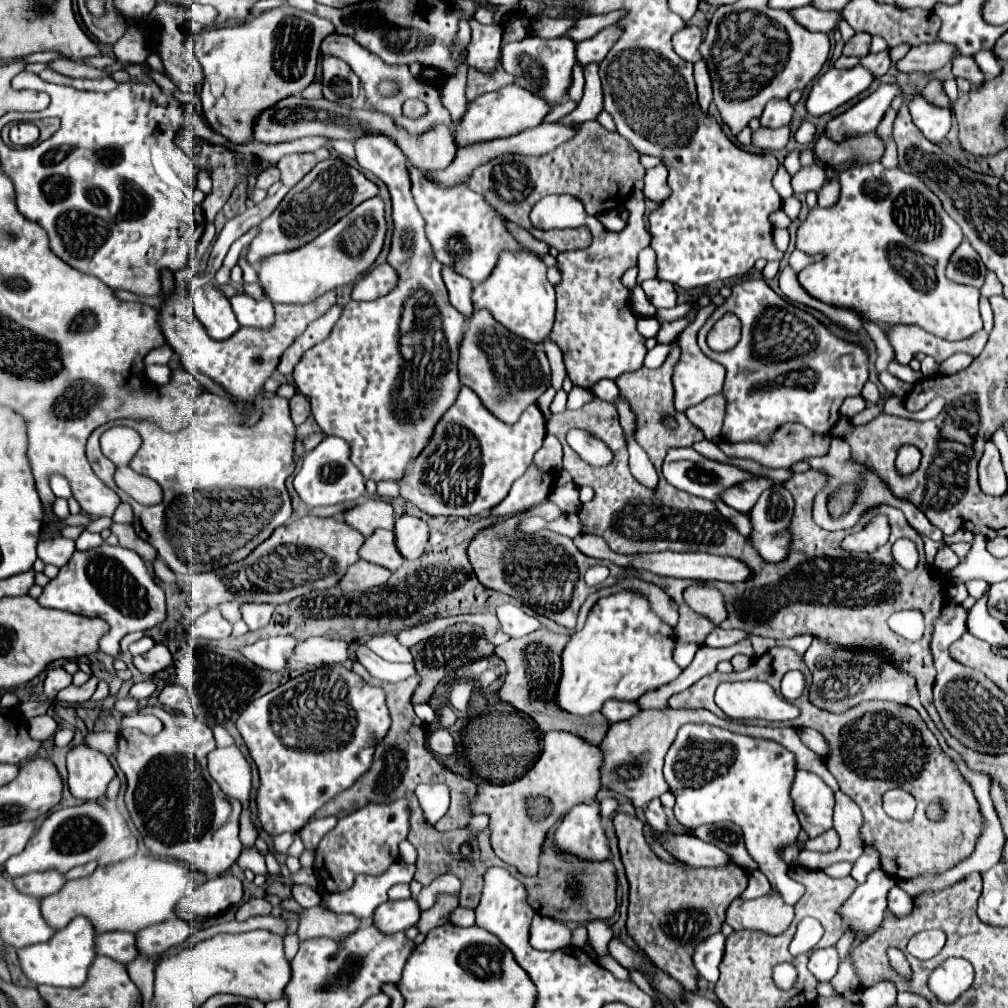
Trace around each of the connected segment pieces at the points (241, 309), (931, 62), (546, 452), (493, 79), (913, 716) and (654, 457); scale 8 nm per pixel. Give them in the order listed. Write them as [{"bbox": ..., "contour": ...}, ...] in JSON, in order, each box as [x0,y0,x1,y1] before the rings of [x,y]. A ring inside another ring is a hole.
[{"bbox":[230,294,274,328],"contour":[[[236,294],[230,298],[230,304],[240,326],[268,328],[274,322],[274,308],[270,300],[254,300],[248,294]]]},{"bbox":[896,42,956,74],"contour":[[[932,42],[928,46],[916,46],[910,48],[910,52],[896,62],[896,70],[902,70],[904,74],[912,74],[912,72],[934,72],[938,68],[942,68],[944,64],[948,64],[952,60],[952,52],[956,52],[956,48],[952,48],[946,42]]]},{"bbox":[534,434,562,470],"contour":[[[546,434],[546,440],[544,440],[544,446],[540,452],[536,452],[534,456],[534,462],[546,470],[550,468],[560,468],[562,466],[562,444],[558,442],[556,436],[552,434]]]},{"bbox":[466,62,516,102],"contour":[[[498,62],[496,66],[496,72],[490,72],[490,74],[484,74],[476,68],[468,68],[468,86],[466,86],[466,100],[472,102],[474,98],[478,98],[480,94],[484,92],[492,92],[492,90],[498,90],[498,88],[504,88],[508,84],[514,84],[516,80],[510,76],[510,74],[504,74],[502,70],[502,64]]]},{"bbox":[776,696,984,878],"contour":[[[800,696],[792,704],[800,708],[800,716],[776,726],[810,726],[826,736],[830,742],[830,756],[826,758],[828,770],[838,780],[840,790],[862,808],[862,840],[878,848],[884,872],[894,878],[938,876],[973,852],[984,828],[980,804],[968,782],[964,782],[964,790],[960,790],[960,770],[956,770],[956,764],[944,754],[936,736],[916,710],[896,702],[876,700],[860,702],[860,706],[846,712],[832,714],[812,706],[808,696]],[[890,788],[904,788],[916,798],[918,806],[912,822],[896,822],[882,810],[882,794]],[[932,800],[944,800],[948,804],[946,818],[940,824],[926,818],[926,806]]]},{"bbox":[616,346,704,470],"contour":[[[672,346],[672,352],[668,354],[666,362],[656,368],[656,370],[648,370],[648,368],[640,368],[636,372],[630,374],[622,374],[616,384],[620,386],[620,392],[624,394],[624,398],[630,400],[634,412],[638,414],[638,428],[636,428],[636,440],[638,444],[642,444],[642,448],[646,450],[646,454],[650,456],[650,460],[654,462],[656,470],[662,470],[662,460],[668,452],[668,448],[672,447],[690,447],[692,444],[704,440],[702,432],[692,426],[686,420],[684,412],[678,412],[674,408],[674,386],[672,386],[672,370],[676,366],[676,358],[680,358],[680,350],[676,350],[676,346]],[[672,418],[676,422],[674,428],[666,426],[664,420]]]}]

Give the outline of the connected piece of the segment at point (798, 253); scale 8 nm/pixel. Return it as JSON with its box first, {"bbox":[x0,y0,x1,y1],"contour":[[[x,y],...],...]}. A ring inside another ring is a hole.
{"bbox":[788,250,824,274],"contour":[[[794,250],[792,254],[790,254],[790,258],[788,258],[788,264],[792,266],[792,270],[798,274],[800,270],[804,270],[804,266],[808,266],[813,262],[821,261],[824,258],[822,254],[808,256],[808,254],[804,254],[802,250]]]}

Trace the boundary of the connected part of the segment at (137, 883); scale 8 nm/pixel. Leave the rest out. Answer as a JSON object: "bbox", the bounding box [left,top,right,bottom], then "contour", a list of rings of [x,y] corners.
{"bbox":[40,854,190,934],"contour":[[[136,854],[108,866],[98,866],[90,876],[68,880],[60,892],[46,896],[40,908],[44,920],[48,920],[48,924],[56,930],[68,926],[72,918],[84,914],[86,918],[92,918],[98,934],[110,930],[140,932],[152,924],[172,918],[176,914],[176,902],[184,898],[190,882],[190,864],[162,860],[152,854]]]}

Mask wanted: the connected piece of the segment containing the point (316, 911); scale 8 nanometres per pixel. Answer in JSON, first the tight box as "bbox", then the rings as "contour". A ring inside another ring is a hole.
{"bbox":[284,900,360,940],"contour":[[[286,900],[284,908],[300,912],[300,926],[298,926],[300,940],[316,938],[316,936],[344,938],[346,934],[352,934],[354,930],[360,928],[360,920],[356,916],[332,914],[328,910],[322,910],[320,906],[304,910],[296,904],[296,900]]]}

